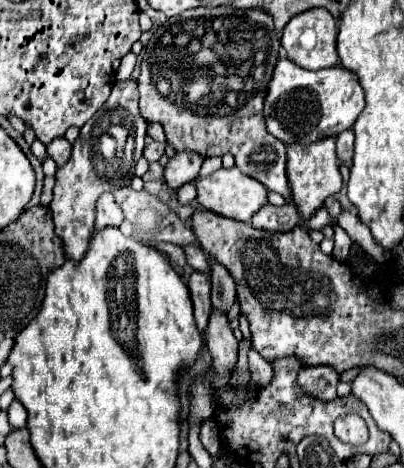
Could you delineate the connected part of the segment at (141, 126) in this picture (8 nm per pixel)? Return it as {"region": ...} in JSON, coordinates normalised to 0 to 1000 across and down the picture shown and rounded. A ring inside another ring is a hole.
{"region":[[[339,171],[290,175],[255,231],[200,274],[200,286],[181,308],[171,346],[136,368],[136,402],[121,444],[136,474],[131,496],[151,509],[166,556],[196,560],[220,534],[220,517],[235,496],[230,474],[240,423],[255,410],[285,410],[304,397],[319,397],[334,372],[334,350],[354,333],[349,325],[364,291],[364,256],[354,256],[354,248],[344,244],[339,218]],[[260,286],[280,295],[280,303],[290,308],[285,316],[250,316],[250,295]]]}

